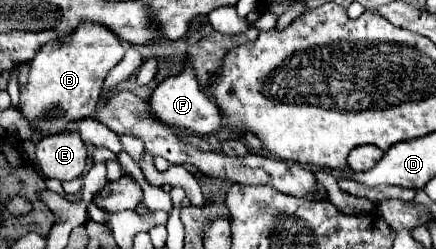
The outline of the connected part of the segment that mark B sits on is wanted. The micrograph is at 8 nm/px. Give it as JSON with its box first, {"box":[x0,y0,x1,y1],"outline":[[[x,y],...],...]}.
{"box":[19,21,125,133],"outline":[[[85,21],[73,35],[57,41],[49,41],[37,57],[31,61],[29,85],[21,95],[19,109],[31,125],[55,133],[63,131],[69,121],[77,121],[93,115],[93,107],[99,103],[99,93],[107,73],[123,59],[125,43],[105,25]]]}

